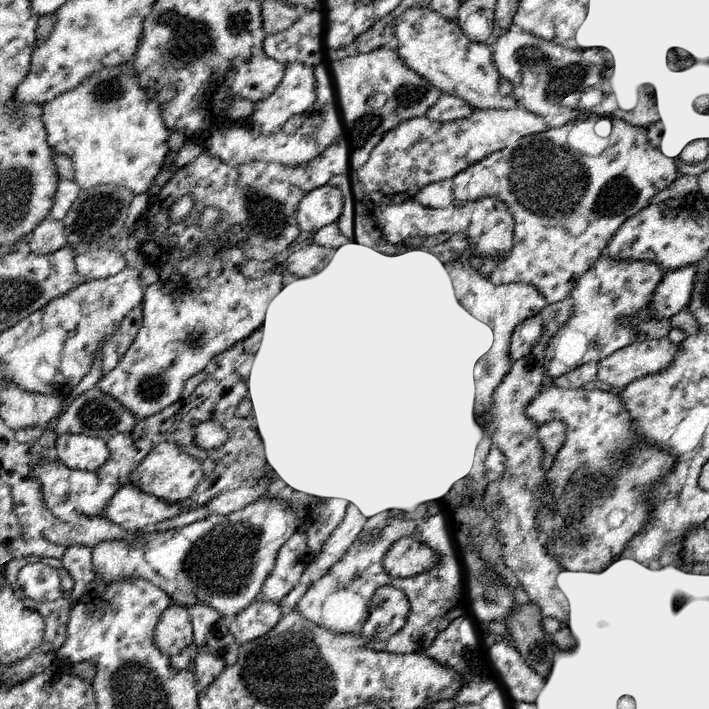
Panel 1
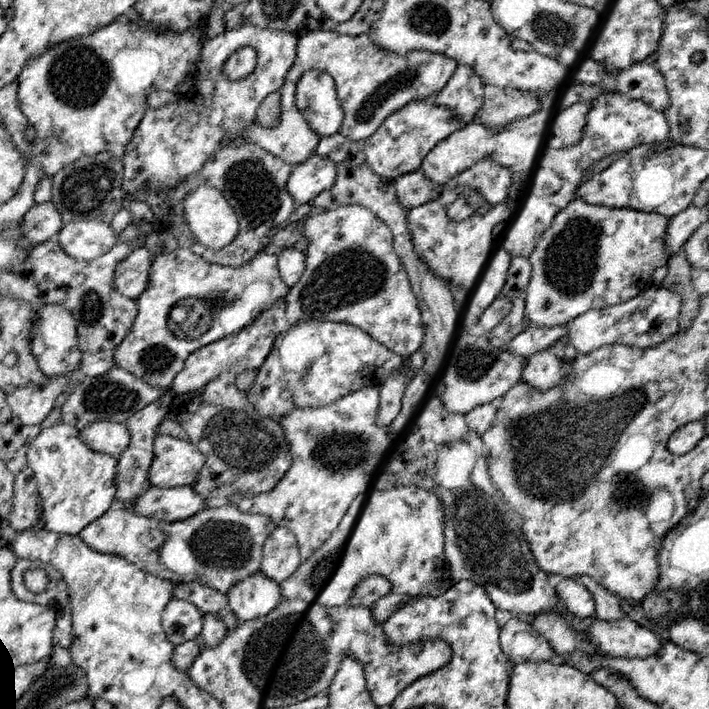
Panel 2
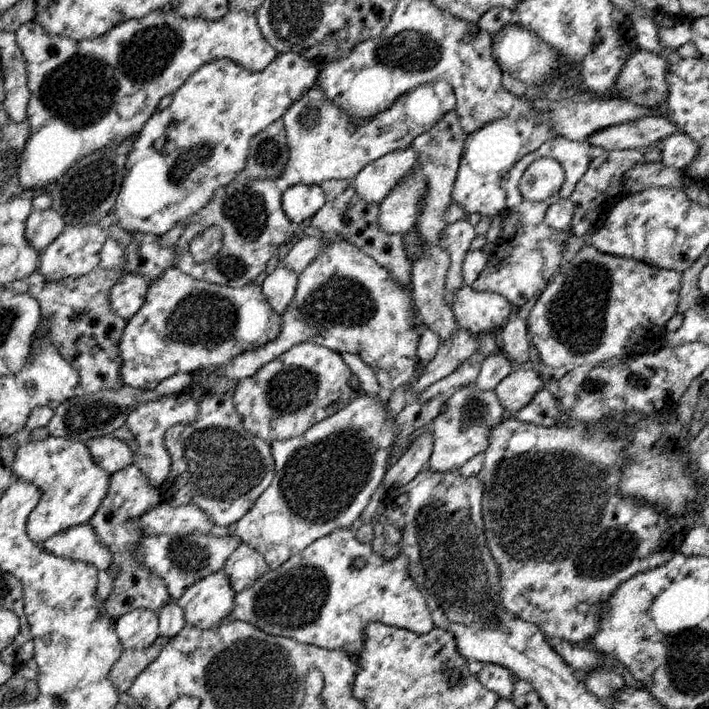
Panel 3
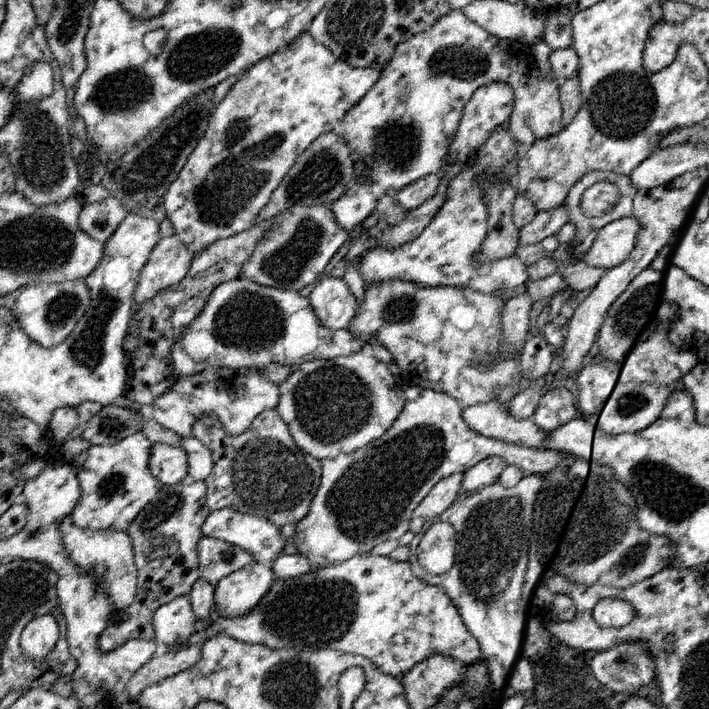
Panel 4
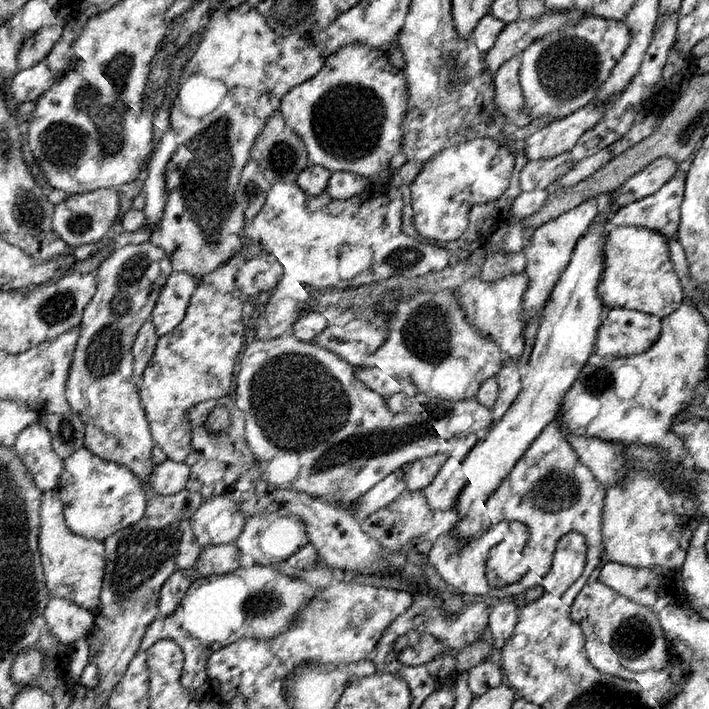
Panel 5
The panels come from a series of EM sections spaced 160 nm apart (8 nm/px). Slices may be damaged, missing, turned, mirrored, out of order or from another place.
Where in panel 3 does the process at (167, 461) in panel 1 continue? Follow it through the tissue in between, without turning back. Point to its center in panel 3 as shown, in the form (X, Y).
(149, 423)

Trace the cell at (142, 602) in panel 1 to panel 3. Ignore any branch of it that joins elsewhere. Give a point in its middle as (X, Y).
(77, 645)

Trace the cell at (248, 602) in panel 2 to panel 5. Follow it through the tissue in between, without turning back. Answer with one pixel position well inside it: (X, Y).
(222, 560)

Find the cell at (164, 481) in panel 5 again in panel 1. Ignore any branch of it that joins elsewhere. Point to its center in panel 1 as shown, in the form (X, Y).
(81, 453)

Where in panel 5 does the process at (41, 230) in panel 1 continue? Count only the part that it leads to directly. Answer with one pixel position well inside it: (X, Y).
(85, 218)

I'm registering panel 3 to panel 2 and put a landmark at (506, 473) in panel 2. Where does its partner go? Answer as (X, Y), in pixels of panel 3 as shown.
(499, 523)

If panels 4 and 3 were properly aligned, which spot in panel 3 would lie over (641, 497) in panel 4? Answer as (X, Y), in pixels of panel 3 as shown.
(607, 485)

